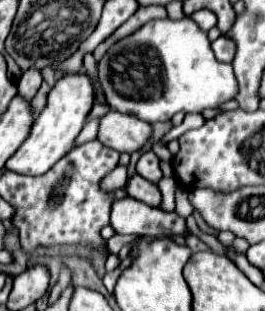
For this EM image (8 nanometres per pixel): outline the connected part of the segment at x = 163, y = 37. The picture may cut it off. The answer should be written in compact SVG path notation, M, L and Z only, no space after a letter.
M189 16L181 20L163 18L147 22L133 34L117 40L97 62L97 70L105 102L117 112L133 114L149 124L167 122L177 112L201 112L205 108L217 108L219 104L233 100L233 96L237 94L237 80L233 76L231 64L215 60L207 34Z

